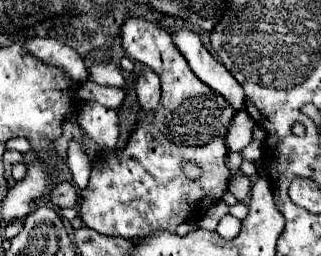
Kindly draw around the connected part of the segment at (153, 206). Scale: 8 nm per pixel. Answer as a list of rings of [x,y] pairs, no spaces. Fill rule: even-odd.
[[[143,17],[125,19],[121,25],[121,45],[131,59],[147,63],[159,75],[163,89],[161,103],[153,113],[139,113],[139,121],[123,149],[101,153],[101,157],[93,161],[89,191],[87,189],[81,191],[79,215],[87,227],[95,229],[97,233],[113,237],[143,237],[145,233],[157,229],[167,229],[173,233],[175,227],[183,221],[195,221],[195,219],[199,221],[203,213],[225,195],[229,179],[235,173],[239,173],[227,167],[227,147],[225,147],[225,135],[235,115],[235,109],[233,105],[229,105],[229,101],[225,101],[225,97],[221,97],[207,85],[201,85],[201,81],[193,77],[187,61],[181,57],[181,53],[177,53],[177,47],[173,45],[169,33],[157,27],[155,23],[145,21]],[[183,159],[195,161],[201,167],[203,175],[199,181],[189,181],[183,175],[181,171]]]

